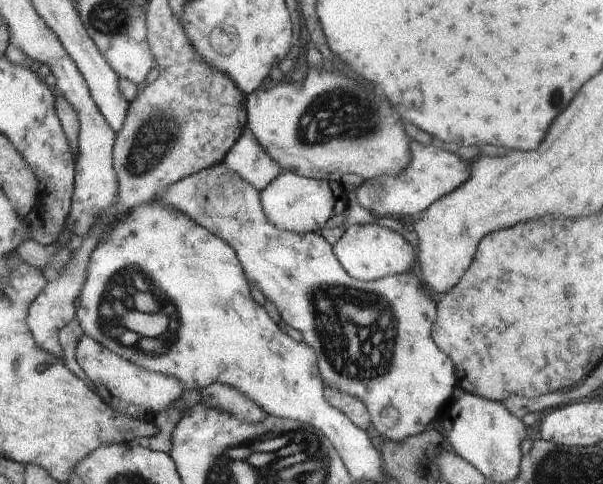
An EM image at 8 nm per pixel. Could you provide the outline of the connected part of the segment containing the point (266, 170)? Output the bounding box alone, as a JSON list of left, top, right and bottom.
[222,129,281,191]

